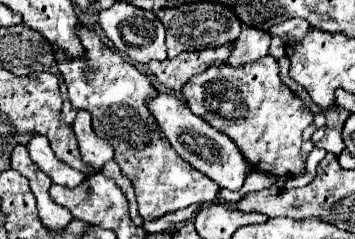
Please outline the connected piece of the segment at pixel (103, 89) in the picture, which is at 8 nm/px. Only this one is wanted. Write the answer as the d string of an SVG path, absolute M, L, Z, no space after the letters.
M81 26L79 36L85 48L83 58L65 60L65 56L55 50L59 70L69 90L71 106L91 112L95 134L115 148L115 162L135 188L139 214L145 220L157 220L163 214L175 212L189 204L205 204L215 200L219 186L199 170L191 168L171 148L169 140L163 136L159 124L151 116L147 100L155 98L157 90L153 88L149 76L129 64L121 52L107 48L93 28Z

